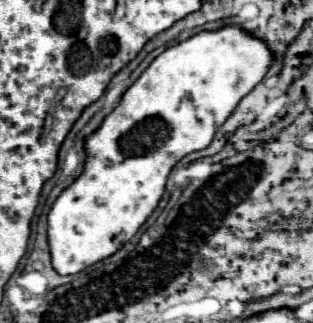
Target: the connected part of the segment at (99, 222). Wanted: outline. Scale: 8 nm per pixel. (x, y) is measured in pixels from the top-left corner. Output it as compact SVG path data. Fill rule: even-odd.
M237 24L203 30L159 54L123 94L119 106L103 120L101 128L87 138L83 174L59 194L47 214L53 268L63 276L77 274L85 266L93 266L121 250L157 208L171 168L189 152L211 144L217 128L229 118L239 100L265 78L271 64L273 52L269 44Z

